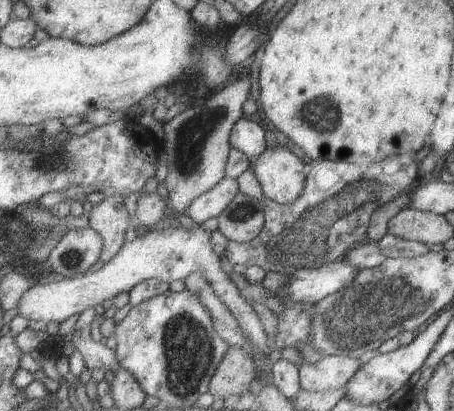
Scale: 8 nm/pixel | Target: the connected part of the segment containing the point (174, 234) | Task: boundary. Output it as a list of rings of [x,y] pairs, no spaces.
[[[166,220],[166,222],[163,229],[151,230],[146,235],[136,237],[131,242],[125,242],[120,252],[96,272],[87,272],[74,278],[55,278],[48,283],[37,282],[21,297],[18,305],[18,315],[25,316],[31,321],[43,321],[46,323],[49,323],[49,321],[61,322],[69,319],[71,315],[81,314],[87,311],[89,307],[97,306],[98,304],[109,306],[115,296],[123,292],[130,292],[133,287],[139,285],[141,281],[145,281],[145,279],[159,278],[163,279],[163,281],[173,283],[175,279],[184,279],[187,278],[188,275],[195,273],[195,271],[201,271],[201,273],[212,282],[215,293],[223,299],[225,305],[231,310],[231,313],[239,320],[241,329],[243,329],[245,335],[249,337],[251,345],[259,351],[259,361],[265,361],[272,352],[271,347],[267,344],[268,333],[265,325],[259,313],[255,311],[254,305],[249,303],[244,295],[241,295],[239,286],[234,282],[230,274],[225,272],[225,269],[221,267],[222,256],[217,255],[215,247],[213,247],[211,231],[207,231],[207,229],[201,227],[200,224],[196,224],[190,229],[185,229],[185,227],[178,225],[174,221]]]

